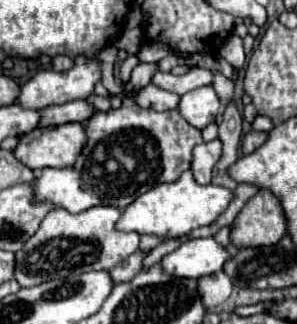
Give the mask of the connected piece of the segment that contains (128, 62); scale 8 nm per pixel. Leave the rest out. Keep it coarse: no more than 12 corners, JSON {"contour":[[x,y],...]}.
{"contour":[[127,57],[121,63],[121,83],[129,83],[131,71],[139,61],[137,57]]}

